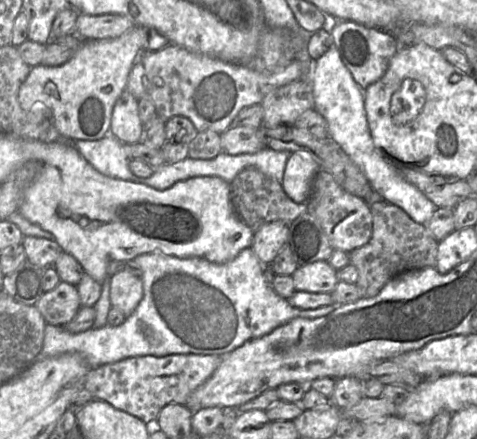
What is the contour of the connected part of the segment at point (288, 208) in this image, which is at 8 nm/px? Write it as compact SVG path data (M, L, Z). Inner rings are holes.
M256 168L243 169L230 184L230 200L237 216L253 231L262 225L280 221L290 225L307 211L306 203L295 203L285 193L282 183L266 176Z

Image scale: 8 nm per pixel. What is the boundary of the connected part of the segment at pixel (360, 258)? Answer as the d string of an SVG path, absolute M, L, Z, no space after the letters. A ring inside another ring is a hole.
M383 199L369 204L372 215L372 236L369 242L349 253L350 264L355 266L358 279L355 283L360 298L370 298L395 276L413 269L435 267L438 242L425 224L412 220L400 207Z

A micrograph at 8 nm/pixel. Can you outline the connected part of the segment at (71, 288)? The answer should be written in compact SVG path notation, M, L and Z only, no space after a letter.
M60 281L51 291L43 293L34 305L47 324L65 326L81 308L76 286Z

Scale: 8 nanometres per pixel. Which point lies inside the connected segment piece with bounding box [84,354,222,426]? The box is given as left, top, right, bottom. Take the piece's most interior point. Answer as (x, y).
(141, 386)

